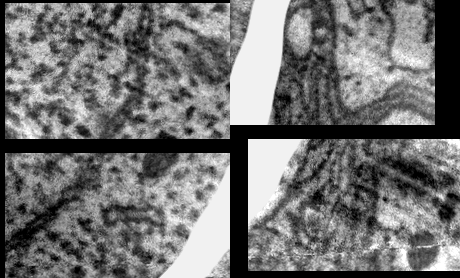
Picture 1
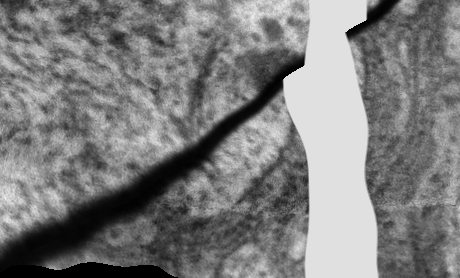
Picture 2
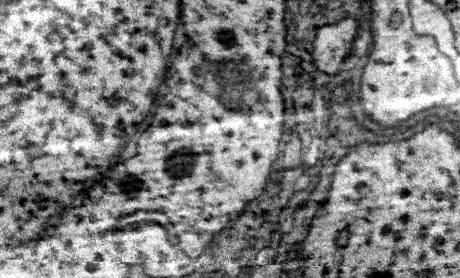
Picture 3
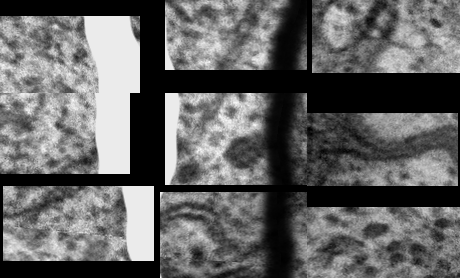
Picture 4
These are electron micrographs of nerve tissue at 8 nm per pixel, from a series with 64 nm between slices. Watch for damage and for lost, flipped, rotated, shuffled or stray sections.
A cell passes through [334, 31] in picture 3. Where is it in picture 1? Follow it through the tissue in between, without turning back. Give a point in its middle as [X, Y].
[299, 36]

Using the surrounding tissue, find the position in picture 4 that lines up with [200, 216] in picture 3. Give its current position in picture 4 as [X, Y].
[253, 215]

